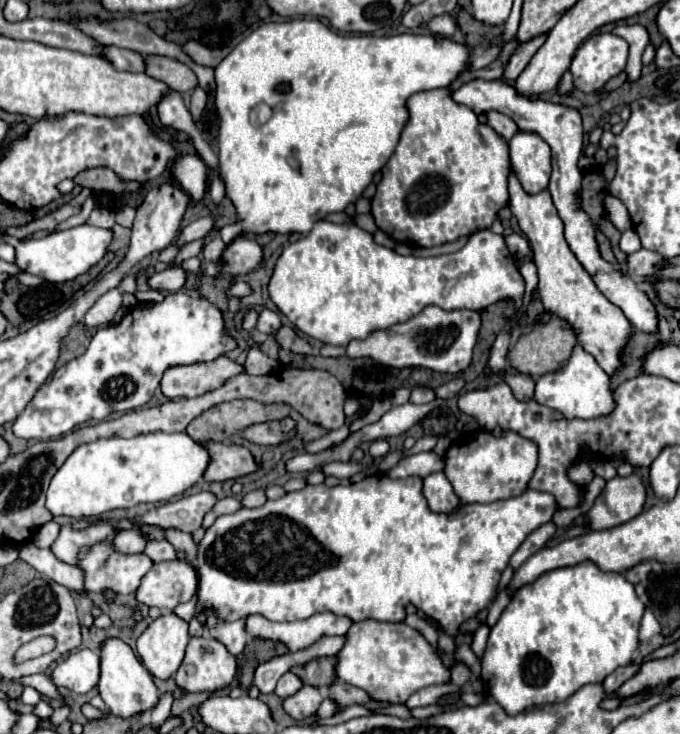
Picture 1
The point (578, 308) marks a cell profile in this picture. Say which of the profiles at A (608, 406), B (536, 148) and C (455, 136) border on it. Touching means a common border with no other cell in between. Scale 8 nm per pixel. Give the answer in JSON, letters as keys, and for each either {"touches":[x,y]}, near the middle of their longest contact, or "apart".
{"A":{"touches":[594,359]},"B":{"touches":[523,187]},"C":{"touches":[507,188]}}

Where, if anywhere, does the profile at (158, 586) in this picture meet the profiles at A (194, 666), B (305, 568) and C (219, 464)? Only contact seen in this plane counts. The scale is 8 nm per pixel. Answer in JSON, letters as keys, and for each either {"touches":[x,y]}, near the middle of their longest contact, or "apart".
{"A":"apart","B":{"touches":[198,577]},"C":"apart"}

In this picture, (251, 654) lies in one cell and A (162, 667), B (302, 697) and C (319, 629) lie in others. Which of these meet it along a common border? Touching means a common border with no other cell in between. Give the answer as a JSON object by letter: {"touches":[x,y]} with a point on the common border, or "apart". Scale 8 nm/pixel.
{"A":"apart","B":"apart","C":{"touches":[263,639]}}

